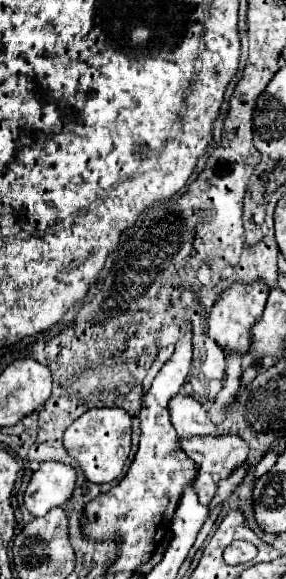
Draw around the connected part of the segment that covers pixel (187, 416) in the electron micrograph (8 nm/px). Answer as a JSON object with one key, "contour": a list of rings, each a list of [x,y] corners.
{"contour":[[[173,396],[169,400],[169,414],[179,436],[215,434],[215,426],[207,420],[207,408],[191,396]]]}

